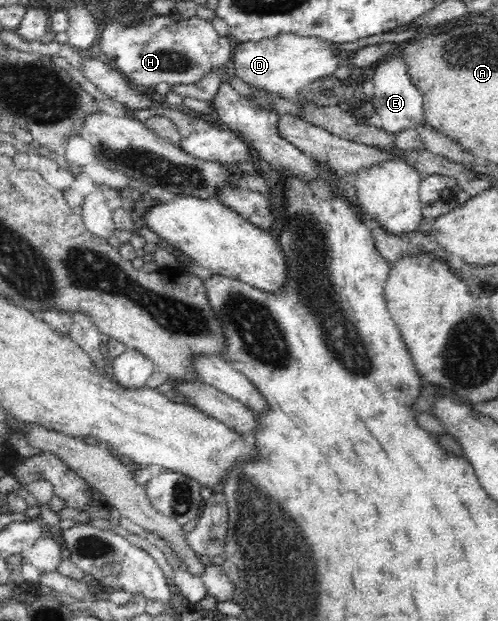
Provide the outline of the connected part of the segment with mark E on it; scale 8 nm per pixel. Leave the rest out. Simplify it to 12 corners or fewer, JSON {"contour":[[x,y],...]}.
{"contour":[[387,53],[371,79],[376,123],[394,134],[426,122],[405,61]]}

